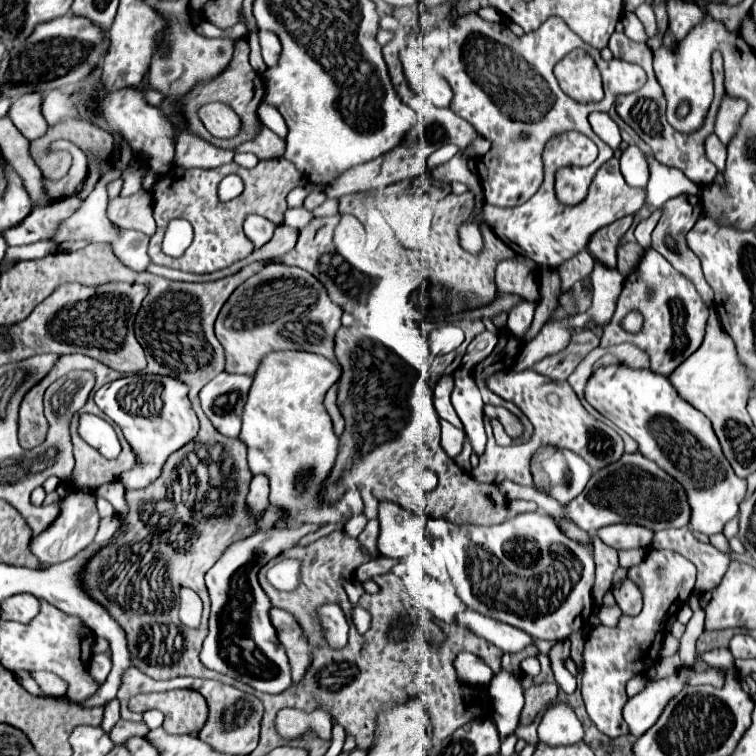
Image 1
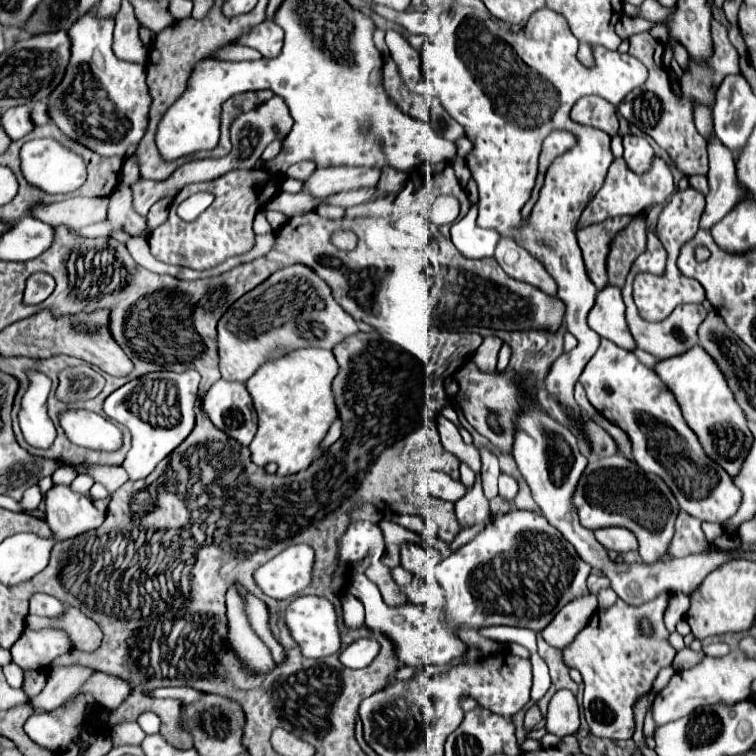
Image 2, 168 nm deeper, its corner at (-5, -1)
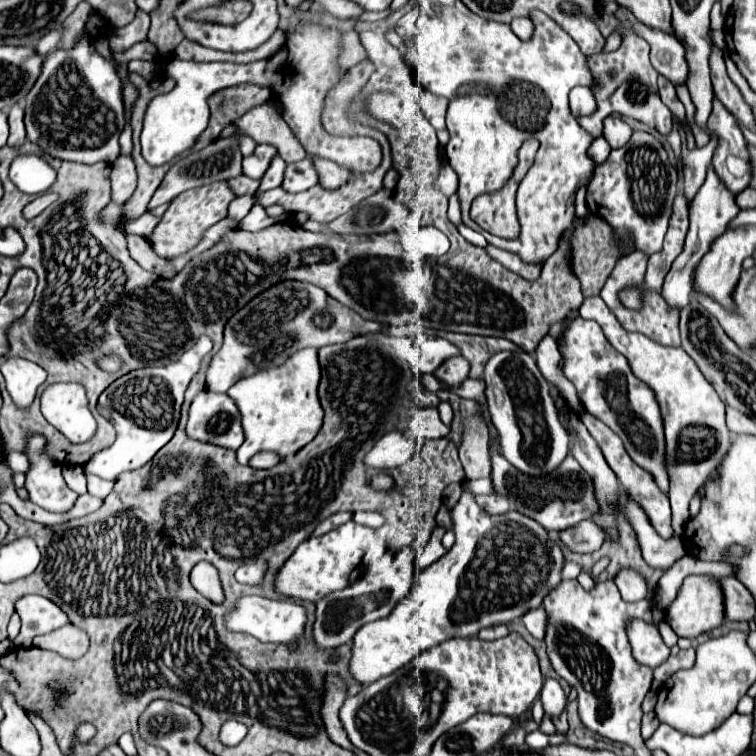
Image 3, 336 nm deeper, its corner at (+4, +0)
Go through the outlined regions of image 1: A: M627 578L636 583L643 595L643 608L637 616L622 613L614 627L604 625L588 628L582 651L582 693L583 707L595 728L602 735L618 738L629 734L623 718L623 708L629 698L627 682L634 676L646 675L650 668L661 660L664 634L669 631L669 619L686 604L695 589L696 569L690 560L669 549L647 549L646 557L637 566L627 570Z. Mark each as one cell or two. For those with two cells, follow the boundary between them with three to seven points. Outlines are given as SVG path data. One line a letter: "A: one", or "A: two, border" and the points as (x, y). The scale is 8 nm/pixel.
A: one

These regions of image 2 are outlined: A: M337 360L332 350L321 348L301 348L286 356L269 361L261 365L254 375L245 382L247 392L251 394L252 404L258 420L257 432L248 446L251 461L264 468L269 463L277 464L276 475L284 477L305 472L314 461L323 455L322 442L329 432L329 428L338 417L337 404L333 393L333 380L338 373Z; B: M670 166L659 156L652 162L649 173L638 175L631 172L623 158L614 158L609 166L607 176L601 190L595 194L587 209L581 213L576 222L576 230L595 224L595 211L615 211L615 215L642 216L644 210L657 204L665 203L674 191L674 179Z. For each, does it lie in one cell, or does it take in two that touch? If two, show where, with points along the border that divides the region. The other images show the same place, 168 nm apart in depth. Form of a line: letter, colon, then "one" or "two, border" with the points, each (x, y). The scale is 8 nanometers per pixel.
A: one
B: one

